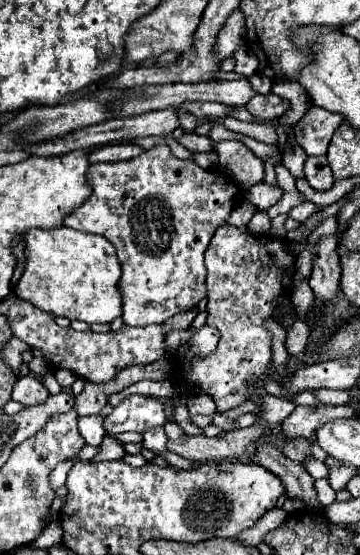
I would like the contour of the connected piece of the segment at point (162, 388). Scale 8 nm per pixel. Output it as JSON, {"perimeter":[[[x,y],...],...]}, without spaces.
{"perimeter":[[[138,381],[134,385],[130,385],[128,389],[124,389],[118,395],[110,397],[110,405],[118,405],[124,397],[132,395],[132,393],[140,393],[140,395],[148,395],[148,397],[172,397],[172,383],[170,381]]]}

